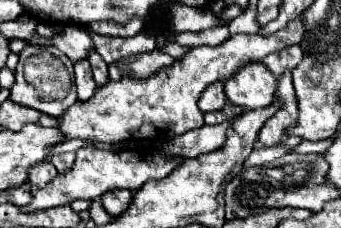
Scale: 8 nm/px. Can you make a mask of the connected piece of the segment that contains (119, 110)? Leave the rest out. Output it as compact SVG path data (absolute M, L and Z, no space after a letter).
M294 18L286 28L260 36L260 34L232 34L224 44L218 46L196 46L190 48L182 58L174 60L172 68L162 68L152 78L120 78L108 82L96 90L86 102L76 102L66 110L60 120L60 130L66 138L82 138L96 142L120 144L126 140L152 140L158 136L178 136L192 128L204 126L204 114L196 102L200 94L216 80L228 80L236 70L248 62L260 62L266 54L282 50L290 44L298 44L304 38L302 18Z

